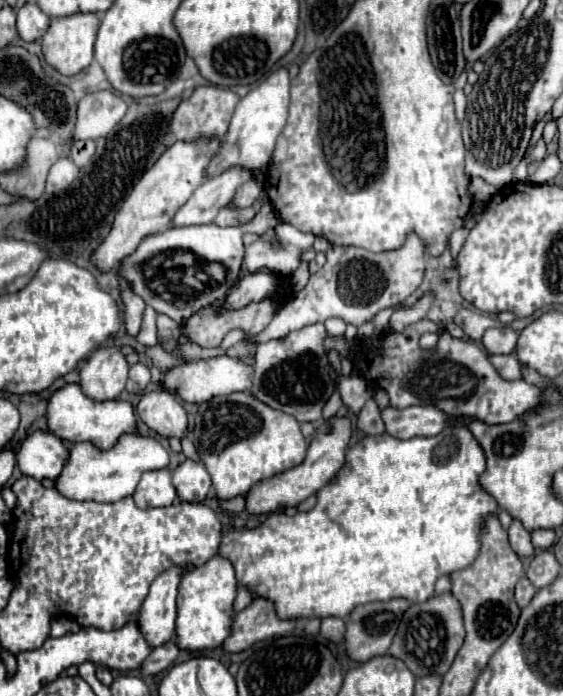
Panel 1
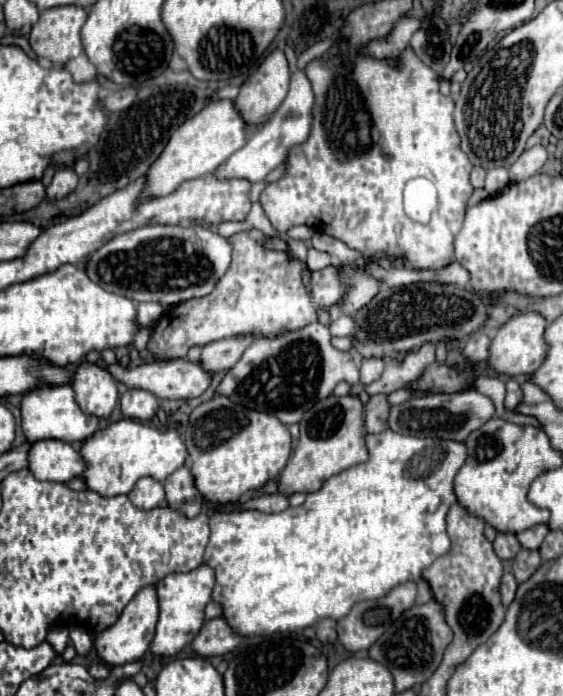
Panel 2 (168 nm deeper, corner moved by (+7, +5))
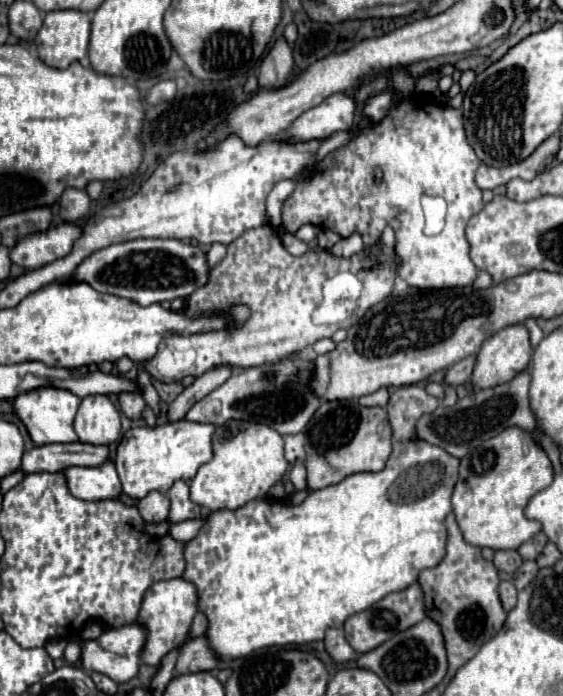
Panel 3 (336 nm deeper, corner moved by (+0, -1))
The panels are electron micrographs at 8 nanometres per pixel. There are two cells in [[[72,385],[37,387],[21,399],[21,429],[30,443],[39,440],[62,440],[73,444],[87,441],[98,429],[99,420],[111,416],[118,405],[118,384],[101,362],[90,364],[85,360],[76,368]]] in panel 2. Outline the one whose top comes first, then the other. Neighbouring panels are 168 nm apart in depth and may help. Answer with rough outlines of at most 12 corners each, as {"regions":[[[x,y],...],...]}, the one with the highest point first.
{"regions":[[[85,360],[72,383],[84,414],[98,420],[118,405],[118,384]],[[72,385],[22,394],[30,443],[87,441],[97,418],[77,405]]]}

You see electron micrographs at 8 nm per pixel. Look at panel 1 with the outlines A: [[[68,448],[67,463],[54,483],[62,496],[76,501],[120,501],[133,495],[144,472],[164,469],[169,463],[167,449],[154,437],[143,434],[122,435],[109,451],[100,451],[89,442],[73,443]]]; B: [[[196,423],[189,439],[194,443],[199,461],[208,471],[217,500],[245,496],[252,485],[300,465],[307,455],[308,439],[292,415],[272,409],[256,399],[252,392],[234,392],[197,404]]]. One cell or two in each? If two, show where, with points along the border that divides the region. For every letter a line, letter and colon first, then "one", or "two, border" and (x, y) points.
A: one
B: one

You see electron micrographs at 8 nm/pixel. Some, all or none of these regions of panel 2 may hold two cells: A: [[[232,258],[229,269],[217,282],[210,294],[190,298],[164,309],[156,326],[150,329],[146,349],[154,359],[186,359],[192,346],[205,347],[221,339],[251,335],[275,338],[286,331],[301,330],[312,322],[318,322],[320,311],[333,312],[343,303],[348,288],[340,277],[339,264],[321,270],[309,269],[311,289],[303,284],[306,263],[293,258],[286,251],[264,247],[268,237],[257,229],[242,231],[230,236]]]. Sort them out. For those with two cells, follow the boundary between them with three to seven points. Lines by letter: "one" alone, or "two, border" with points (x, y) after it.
A: one

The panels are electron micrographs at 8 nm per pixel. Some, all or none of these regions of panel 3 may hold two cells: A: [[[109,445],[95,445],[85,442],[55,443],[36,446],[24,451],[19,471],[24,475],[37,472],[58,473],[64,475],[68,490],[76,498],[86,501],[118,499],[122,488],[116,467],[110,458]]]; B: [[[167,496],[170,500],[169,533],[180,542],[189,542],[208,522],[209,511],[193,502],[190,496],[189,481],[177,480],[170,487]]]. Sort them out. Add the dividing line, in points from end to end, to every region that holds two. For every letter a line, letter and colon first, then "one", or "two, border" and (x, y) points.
A: two, border (109, 459), (100, 465), (66, 465), (60, 471)
B: two, border (204, 511), (193, 519), (171, 524)

